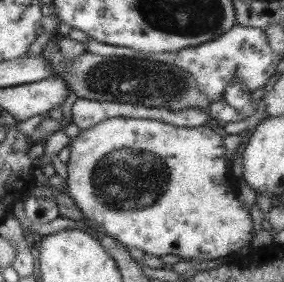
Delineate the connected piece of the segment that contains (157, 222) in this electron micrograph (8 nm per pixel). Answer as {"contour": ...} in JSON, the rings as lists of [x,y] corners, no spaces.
{"contour":[[[114,117],[104,119],[93,127],[81,130],[69,143],[70,155],[65,183],[68,196],[78,209],[94,226],[114,238],[118,243],[126,247],[134,247],[143,254],[160,258],[165,255],[174,255],[182,258],[184,262],[206,263],[208,261],[224,258],[227,255],[237,253],[251,246],[254,233],[253,222],[250,213],[244,210],[237,199],[237,188],[239,180],[232,175],[229,165],[226,165],[222,137],[206,126],[202,127],[175,127],[160,121],[150,119],[131,119]]]}

